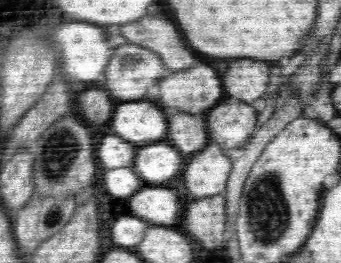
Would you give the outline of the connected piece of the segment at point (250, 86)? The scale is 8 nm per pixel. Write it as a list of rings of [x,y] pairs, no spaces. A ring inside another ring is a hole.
[[[236,59],[224,73],[224,89],[240,101],[256,101],[266,91],[268,65],[264,61]]]

